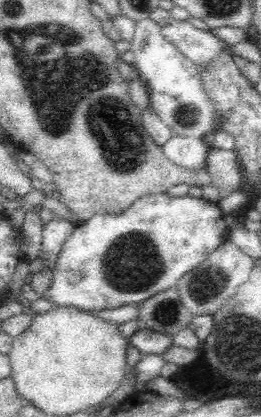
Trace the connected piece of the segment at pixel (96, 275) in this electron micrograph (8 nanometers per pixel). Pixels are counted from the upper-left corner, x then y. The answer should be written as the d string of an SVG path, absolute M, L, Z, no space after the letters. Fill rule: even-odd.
M145 194L121 213L95 214L88 222L77 224L57 254L51 286L40 295L59 306L89 310L105 310L126 304L139 304L154 294L175 287L177 281L221 243L227 240L227 225L217 203L185 195Z

